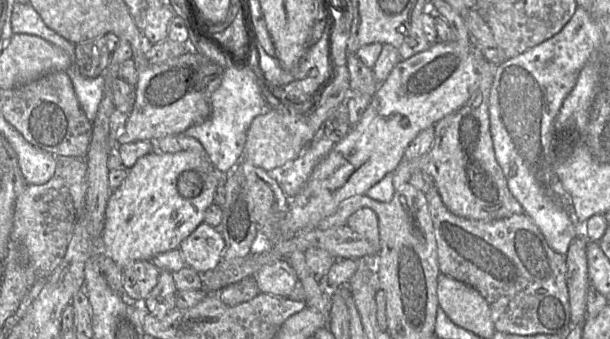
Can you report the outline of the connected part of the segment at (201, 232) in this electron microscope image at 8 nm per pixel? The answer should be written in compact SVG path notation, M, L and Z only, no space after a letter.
M201 223L179 245L186 266L200 274L213 270L220 263L225 243L218 229Z

